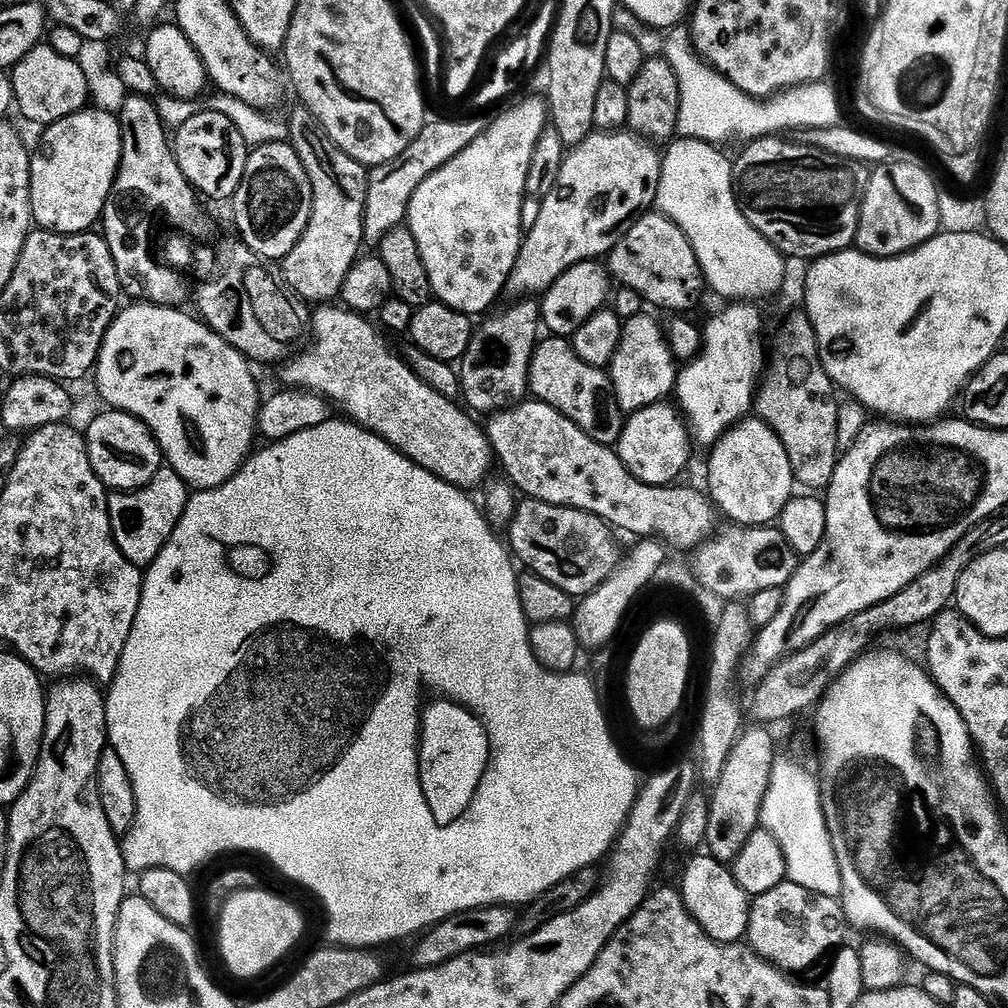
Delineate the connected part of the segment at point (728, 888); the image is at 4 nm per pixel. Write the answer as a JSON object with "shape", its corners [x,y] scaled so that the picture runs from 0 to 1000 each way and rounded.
{"shape":[[[703,847],[690,849],[679,861],[679,874],[673,877],[679,898],[696,923],[713,937],[728,937],[739,932],[744,912],[744,891],[732,879],[723,858],[714,856]]]}

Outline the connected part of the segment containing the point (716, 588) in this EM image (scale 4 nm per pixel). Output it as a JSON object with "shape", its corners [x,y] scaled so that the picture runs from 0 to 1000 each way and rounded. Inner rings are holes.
{"shape":[[[726,522],[726,525],[715,527],[706,536],[695,541],[691,547],[692,556],[688,558],[690,570],[695,580],[712,592],[721,596],[742,593],[756,584],[781,582],[784,573],[791,567],[794,553],[779,536],[779,532],[768,522]]]}

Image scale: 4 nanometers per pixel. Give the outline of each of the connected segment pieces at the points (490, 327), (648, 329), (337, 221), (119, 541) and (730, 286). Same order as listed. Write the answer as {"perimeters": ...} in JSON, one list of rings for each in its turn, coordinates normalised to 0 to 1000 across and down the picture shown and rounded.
{"perimeters":[[[[520,300],[471,326],[463,350],[454,363],[456,391],[465,408],[484,413],[521,396],[525,386],[525,360],[536,337],[536,318],[537,305],[532,300]]],[[[643,312],[620,316],[617,335],[605,362],[605,372],[613,403],[620,411],[662,398],[671,384],[673,361],[663,346],[663,334],[657,321],[655,325],[654,319]]],[[[294,105],[290,116],[285,117],[284,124],[285,138],[308,177],[310,211],[300,236],[292,248],[288,248],[288,252],[281,256],[281,281],[286,281],[300,297],[307,298],[310,304],[321,304],[336,295],[343,280],[343,272],[347,272],[358,253],[366,168],[340,151],[321,132],[321,126],[313,120],[312,113],[308,113],[306,107]]],[[[160,462],[157,470],[145,478],[145,482],[134,484],[132,488],[112,487],[108,491],[107,509],[111,533],[126,556],[136,562],[146,562],[155,557],[177,522],[187,501],[188,491],[187,479],[166,462]]],[[[671,137],[662,144],[655,164],[655,180],[649,199],[654,213],[668,218],[681,232],[685,244],[694,261],[698,271],[698,280],[703,287],[707,286],[714,294],[719,294],[722,300],[750,300],[753,294],[766,294],[778,282],[779,255],[767,244],[757,232],[748,228],[744,220],[736,212],[726,188],[725,158],[721,159],[709,142],[696,139]]]]}

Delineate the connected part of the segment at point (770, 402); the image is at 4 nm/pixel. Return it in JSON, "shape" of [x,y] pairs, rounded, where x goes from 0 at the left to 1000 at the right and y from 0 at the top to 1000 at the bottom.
{"shape":[[[793,308],[770,329],[766,337],[766,362],[757,366],[752,377],[752,384],[748,394],[748,409],[753,416],[768,427],[768,431],[776,438],[780,450],[784,454],[786,470],[795,485],[810,486],[806,484],[820,485],[825,477],[829,465],[831,449],[831,407],[833,401],[825,394],[827,382],[825,376],[819,371],[813,354],[813,340],[810,337],[810,324],[804,319],[801,309]]]}

